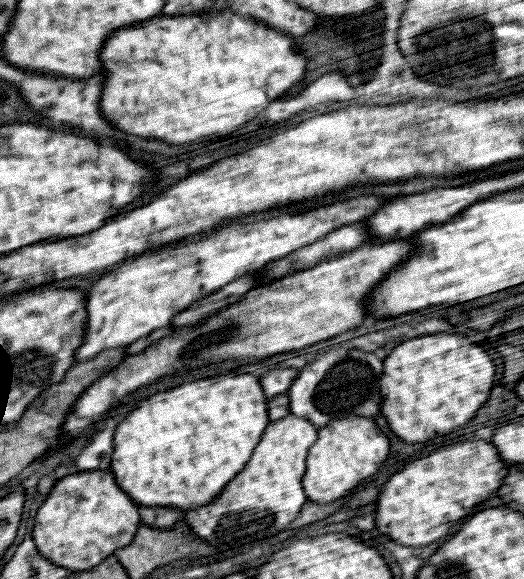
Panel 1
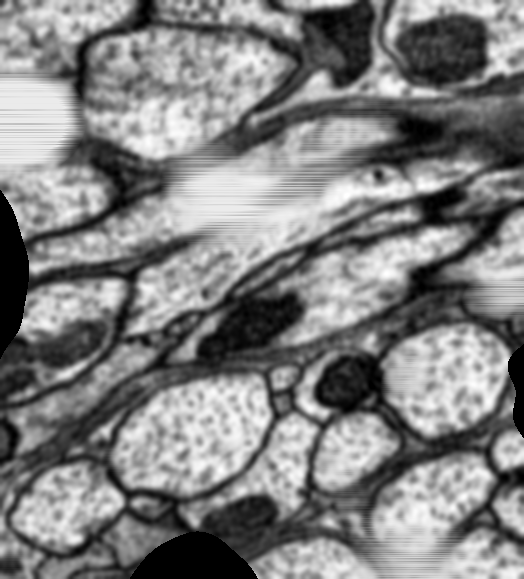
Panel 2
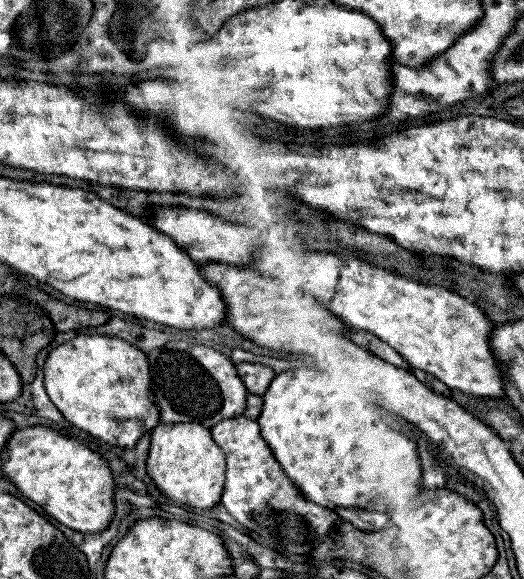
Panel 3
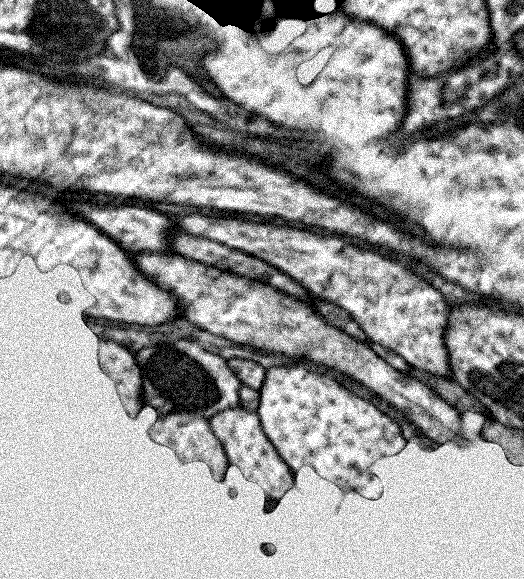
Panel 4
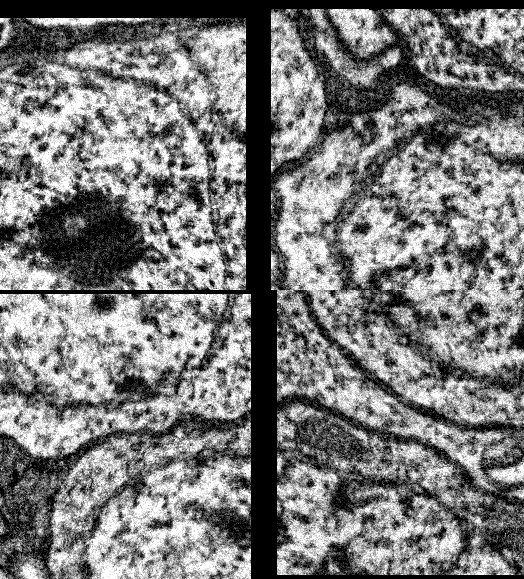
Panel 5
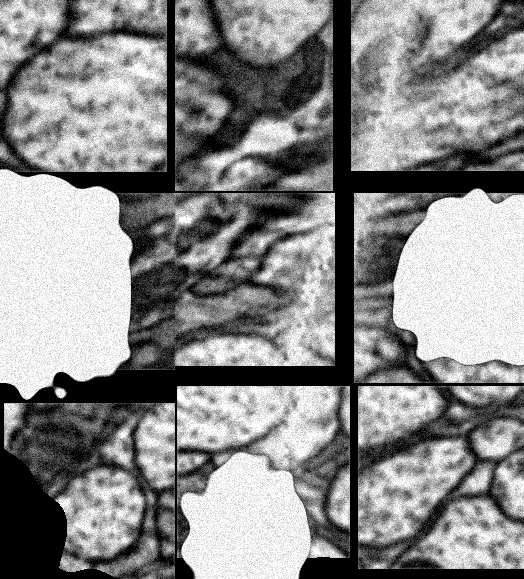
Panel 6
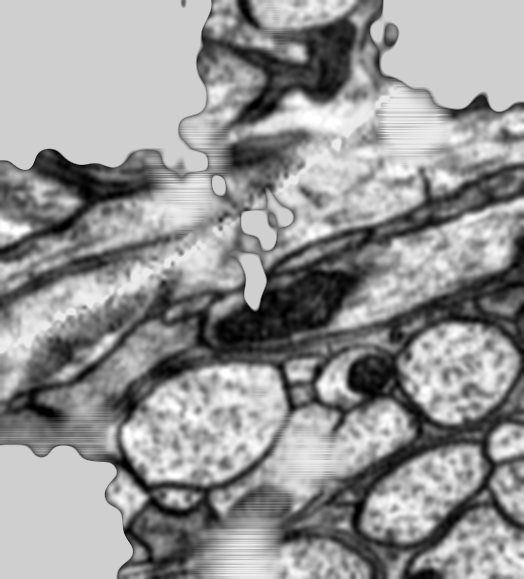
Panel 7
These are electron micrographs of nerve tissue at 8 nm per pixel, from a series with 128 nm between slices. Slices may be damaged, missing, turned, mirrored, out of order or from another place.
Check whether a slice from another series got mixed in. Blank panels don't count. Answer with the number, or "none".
5

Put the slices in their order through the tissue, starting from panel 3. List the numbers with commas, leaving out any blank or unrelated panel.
3, 4, 1, 2, 7, 6

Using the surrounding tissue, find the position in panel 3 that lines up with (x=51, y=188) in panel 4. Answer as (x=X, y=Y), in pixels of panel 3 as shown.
(x=59, y=178)

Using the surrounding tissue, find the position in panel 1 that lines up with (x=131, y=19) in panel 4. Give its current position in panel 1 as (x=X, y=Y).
(x=400, y=22)

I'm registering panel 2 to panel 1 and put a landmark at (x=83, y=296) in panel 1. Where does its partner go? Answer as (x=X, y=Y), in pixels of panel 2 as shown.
(x=91, y=294)

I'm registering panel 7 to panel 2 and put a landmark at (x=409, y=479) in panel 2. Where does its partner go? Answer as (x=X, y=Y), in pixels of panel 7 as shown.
(x=413, y=468)

